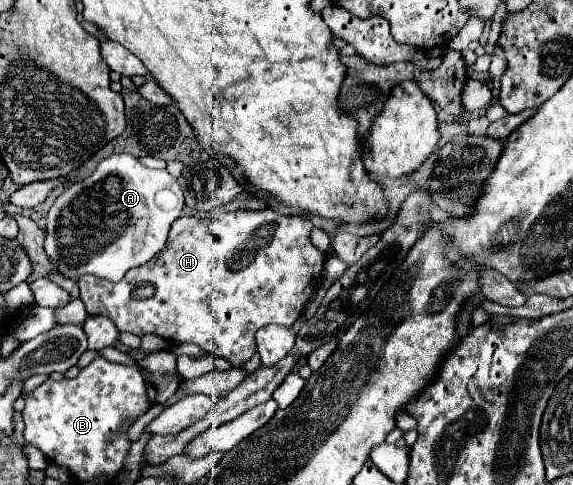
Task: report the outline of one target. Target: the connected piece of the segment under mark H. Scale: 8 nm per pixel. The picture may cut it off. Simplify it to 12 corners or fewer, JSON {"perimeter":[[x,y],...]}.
{"perimeter":[[181,215],[119,283],[79,279],[89,349],[119,331],[243,365],[325,255],[307,217]]}

